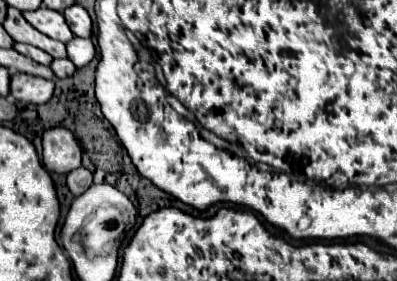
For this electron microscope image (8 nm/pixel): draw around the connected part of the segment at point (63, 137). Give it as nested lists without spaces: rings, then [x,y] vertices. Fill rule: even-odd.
[[[48,128],[42,136],[42,164],[48,172],[68,174],[80,168],[82,150],[74,138],[74,134],[66,128]]]

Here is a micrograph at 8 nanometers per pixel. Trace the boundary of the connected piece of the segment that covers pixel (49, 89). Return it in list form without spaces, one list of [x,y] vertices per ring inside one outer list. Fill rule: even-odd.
[[[12,74],[10,94],[24,104],[46,104],[54,92],[54,82],[28,74]]]

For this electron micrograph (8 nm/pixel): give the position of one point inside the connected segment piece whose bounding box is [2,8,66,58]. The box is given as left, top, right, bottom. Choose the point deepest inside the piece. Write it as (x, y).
(18, 29)

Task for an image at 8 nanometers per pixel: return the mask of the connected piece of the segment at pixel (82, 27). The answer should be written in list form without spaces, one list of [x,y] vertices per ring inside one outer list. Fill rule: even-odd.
[[[78,4],[70,6],[70,8],[66,8],[66,10],[62,12],[62,16],[66,18],[66,24],[70,26],[70,30],[72,30],[78,38],[90,38],[92,20],[90,20],[88,12],[86,12],[82,6],[78,6]]]

